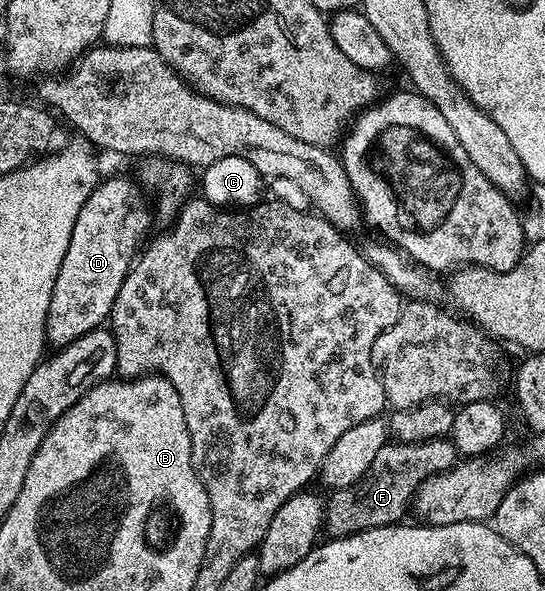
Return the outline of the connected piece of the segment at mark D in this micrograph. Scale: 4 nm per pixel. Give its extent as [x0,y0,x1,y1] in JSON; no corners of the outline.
[47,175,151,348]

